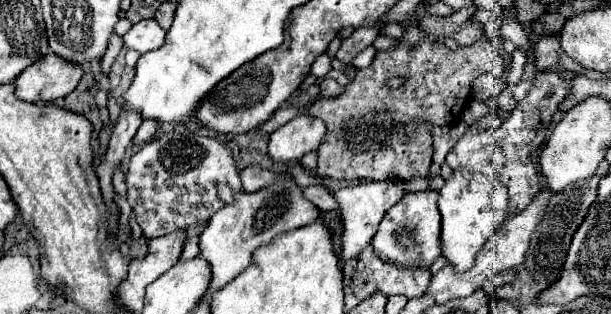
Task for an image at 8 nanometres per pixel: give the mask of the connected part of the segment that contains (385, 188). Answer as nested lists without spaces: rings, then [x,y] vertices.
[[[385,180],[385,182],[365,182],[365,184],[359,184],[359,186],[349,186],[345,190],[337,190],[333,192],[333,198],[335,202],[339,204],[339,216],[343,220],[343,250],[341,250],[341,266],[347,262],[347,260],[353,260],[359,256],[359,252],[363,252],[365,246],[369,246],[373,234],[377,232],[379,228],[379,222],[383,220],[385,212],[395,206],[401,196],[405,194],[403,190],[403,182],[401,180]]]

